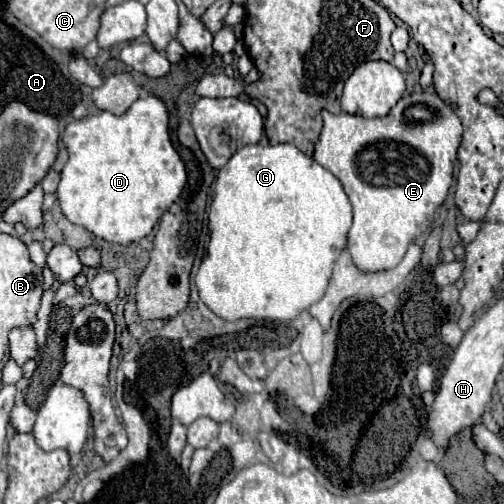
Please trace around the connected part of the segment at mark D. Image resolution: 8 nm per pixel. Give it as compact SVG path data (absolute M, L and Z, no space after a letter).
M154 95L138 99L122 115L98 111L96 115L72 121L68 123L62 139L70 153L70 159L62 169L62 179L56 191L62 213L72 223L86 227L104 241L128 245L146 237L160 221L160 217L168 211L168 207L180 197L186 185L186 167L170 141L166 105L162 103L162 99Z

